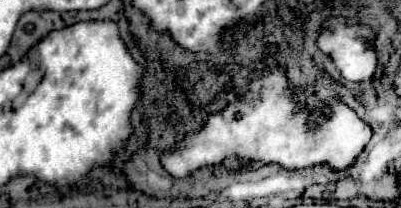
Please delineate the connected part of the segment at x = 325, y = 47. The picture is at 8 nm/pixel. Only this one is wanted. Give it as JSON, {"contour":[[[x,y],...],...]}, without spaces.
{"contour":[[[344,25],[338,31],[324,31],[322,35],[318,35],[316,45],[318,45],[318,51],[322,51],[332,59],[332,63],[340,71],[342,81],[368,83],[374,77],[378,67],[378,51],[370,45],[372,37],[374,37],[374,29],[366,25],[352,25],[352,27]]]}

